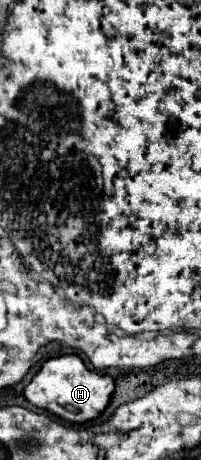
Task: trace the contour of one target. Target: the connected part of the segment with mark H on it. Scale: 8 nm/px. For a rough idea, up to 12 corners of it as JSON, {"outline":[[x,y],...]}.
{"outline":[[78,355],[48,359],[24,397],[70,423],[96,419],[114,379]]}

